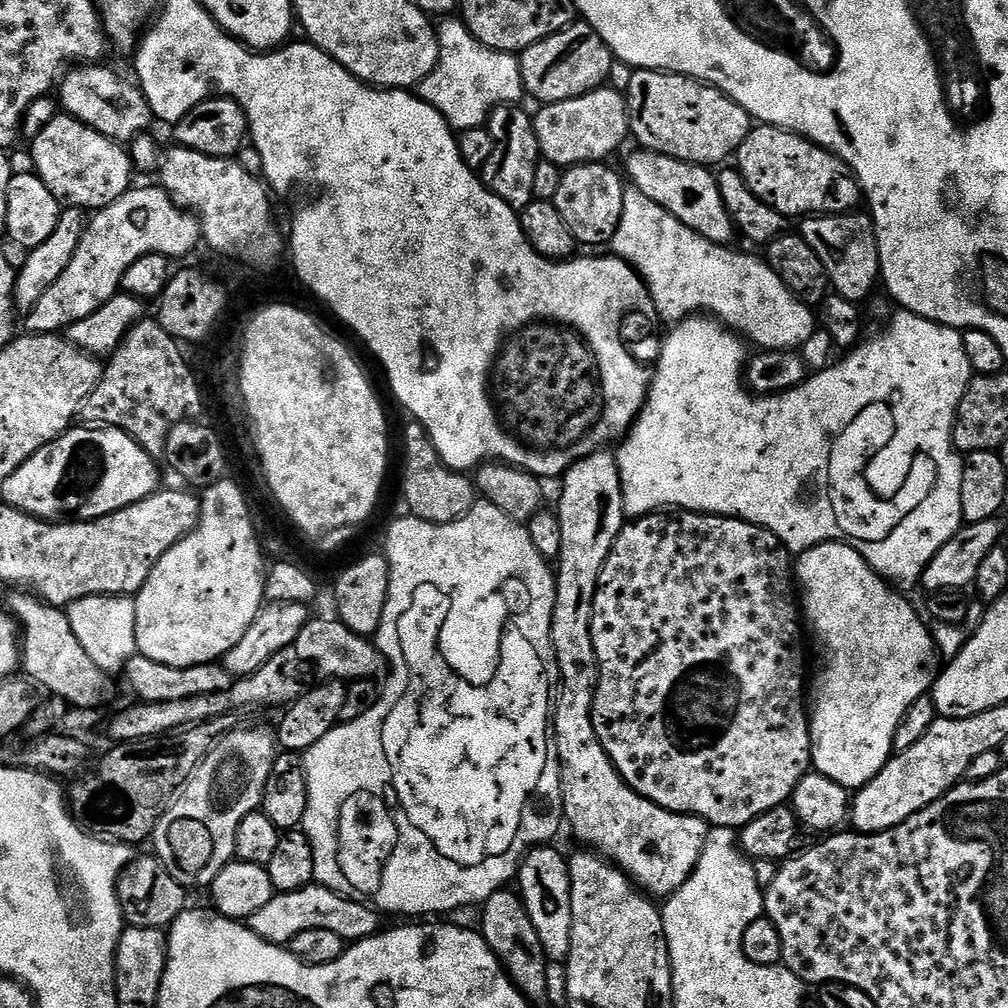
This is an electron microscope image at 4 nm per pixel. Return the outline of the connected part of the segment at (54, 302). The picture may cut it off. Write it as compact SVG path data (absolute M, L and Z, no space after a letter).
M153 186L153 188L133 187L126 194L122 194L122 198L118 198L118 202L99 209L93 216L96 217L93 220L91 217L87 221L84 237L78 244L74 258L70 258L70 266L66 266L66 270L62 270L62 278L58 278L58 282L54 282L54 286L50 286L50 290L46 290L46 294L42 294L42 298L38 298L32 311L27 313L27 331L29 333L56 334L67 329L69 324L94 314L94 310L98 310L109 298L117 295L121 291L120 283L126 270L130 270L130 266L134 266L134 262L138 262L138 258L143 256L166 256L169 258L184 256L187 252L194 251L196 243L199 245L202 240L200 221L193 213L175 204L168 197L167 192L159 186Z

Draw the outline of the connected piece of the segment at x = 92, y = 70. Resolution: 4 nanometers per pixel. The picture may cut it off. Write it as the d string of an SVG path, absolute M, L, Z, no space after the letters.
M96 62L73 67L59 81L60 104L64 107L61 109L75 120L80 120L84 124L89 124L94 130L98 130L98 134L127 145L151 129L148 127L154 124L152 107L148 105L148 99L144 97L144 91L141 90L139 83L131 79L128 81L112 68L100 67L104 66Z

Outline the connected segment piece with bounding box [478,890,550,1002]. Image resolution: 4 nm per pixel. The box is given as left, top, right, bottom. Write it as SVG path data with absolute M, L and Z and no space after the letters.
M501 890L490 894L490 898L485 900L482 905L484 913L480 916L480 925L478 931L484 940L490 946L490 950L498 958L498 962L508 973L508 977L516 985L516 989L529 1000L529 1002L536 1002L536 1000L544 1000L548 996L548 967L550 961L548 955L544 952L542 946L542 938L538 938L538 930L534 930L534 922L530 922L530 914L524 905L524 898L516 890Z

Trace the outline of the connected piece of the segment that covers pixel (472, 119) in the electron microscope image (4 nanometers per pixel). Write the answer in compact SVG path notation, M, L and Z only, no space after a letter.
M460 18L441 19L435 30L438 62L431 74L418 85L418 95L434 106L434 110L438 110L438 114L442 114L442 118L446 118L448 125L457 133L483 128L495 108L503 104L520 104L525 99L519 55L499 52L478 42Z

